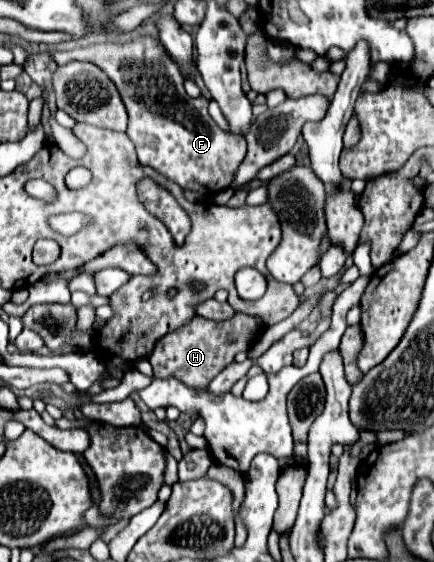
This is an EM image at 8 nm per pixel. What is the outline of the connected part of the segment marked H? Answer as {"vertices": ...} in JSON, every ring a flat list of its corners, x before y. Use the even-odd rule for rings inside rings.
{"vertices":[[239,312,239,326,221,326,219,322,207,318,193,318,187,326,169,332,159,340,149,356,155,378,177,378,179,382,203,390,227,364,233,362,237,352,247,352,257,338,265,332,265,326,255,316,245,316]]}

